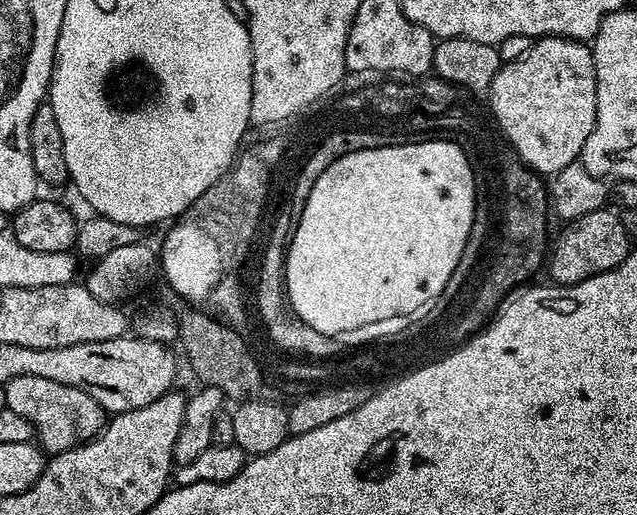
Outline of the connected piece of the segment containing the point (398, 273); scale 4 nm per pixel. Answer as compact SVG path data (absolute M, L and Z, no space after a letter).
M423 138L418 141L402 141L397 147L380 147L349 151L332 165L320 173L319 179L312 185L312 193L308 193L304 204L304 218L301 229L296 231L294 251L288 255L290 265L290 288L294 295L294 303L307 315L312 323L331 321L335 326L367 322L368 315L390 315L390 307L404 307L408 299L422 299L422 291L430 289L432 279L446 270L446 265L454 261L454 255L464 253L464 245L469 239L473 227L475 192L473 171L463 148L457 143L449 143L446 139Z

